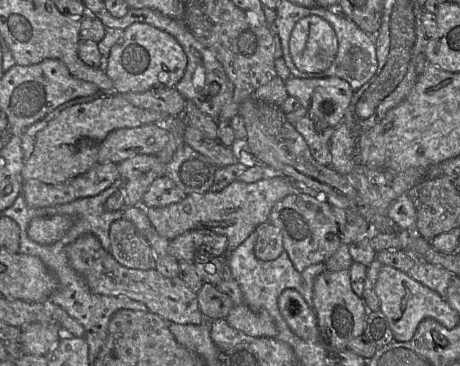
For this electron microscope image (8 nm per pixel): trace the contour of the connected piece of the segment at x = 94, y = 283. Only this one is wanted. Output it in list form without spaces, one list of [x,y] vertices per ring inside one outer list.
[[[92,234],[80,236],[67,246],[70,266],[85,280],[89,289],[106,296],[126,296],[142,302],[148,310],[168,322],[200,325],[206,319],[202,314],[197,294],[179,277],[167,278],[155,269],[131,269],[121,265],[105,250],[97,237]]]

